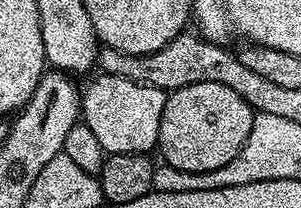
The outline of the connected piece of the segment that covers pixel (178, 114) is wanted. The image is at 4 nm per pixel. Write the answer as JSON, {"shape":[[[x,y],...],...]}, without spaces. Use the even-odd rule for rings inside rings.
{"shape":[[[198,83],[185,85],[181,89],[170,92],[165,101],[165,109],[161,113],[161,129],[159,130],[158,154],[163,154],[162,162],[173,169],[181,169],[189,173],[209,173],[213,169],[221,169],[241,153],[245,141],[251,132],[256,112],[229,85],[216,83]]]}

